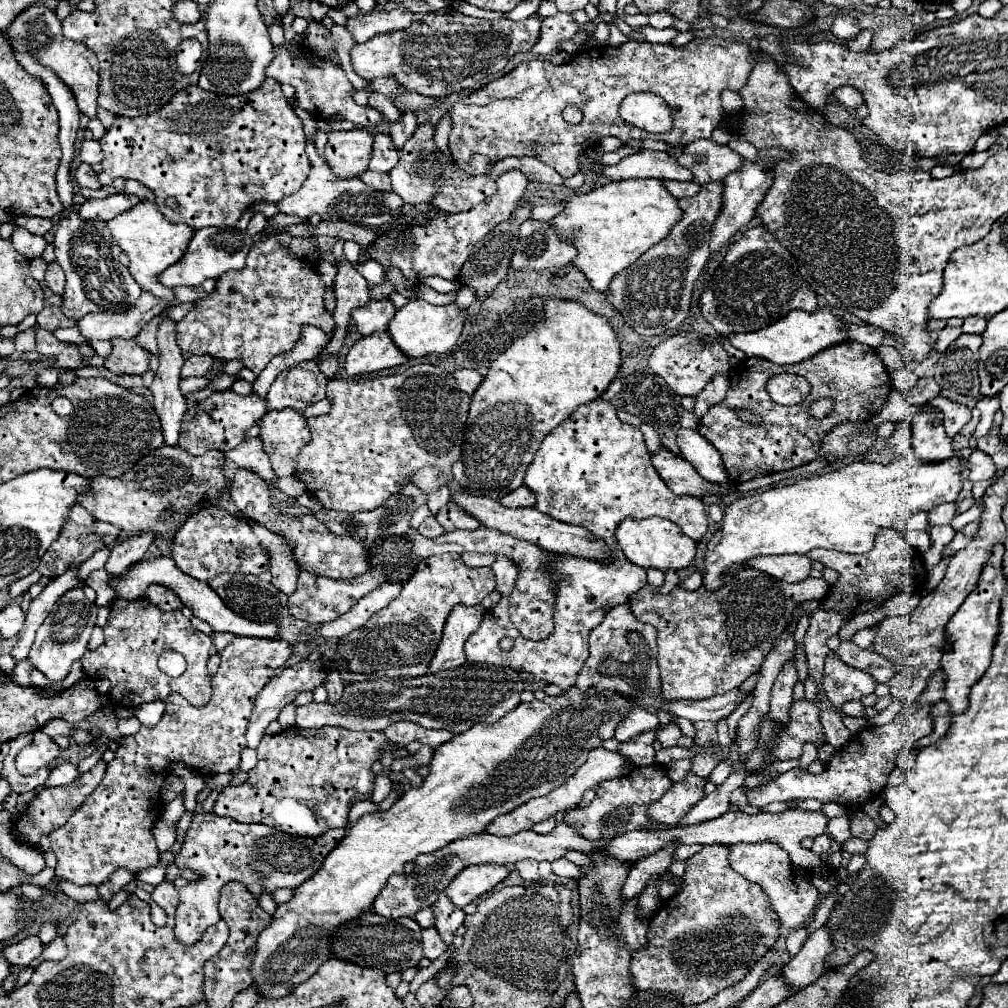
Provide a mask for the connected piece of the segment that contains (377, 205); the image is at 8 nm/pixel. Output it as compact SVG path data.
M313 138L306 140L305 152L310 160L311 170L307 180L303 182L303 186L297 190L297 194L291 194L287 198L283 198L283 202L279 202L279 212L285 214L295 214L301 218L309 218L311 212L319 214L321 218L341 218L353 224L363 224L363 226L381 226L381 220L387 220L387 212L391 214L391 220L401 220L405 214L401 212L403 208L403 200L401 196L397 196L395 192L379 192L373 190L371 186L367 186L365 182L361 182L357 176L355 178L339 178L333 174L331 166L327 166L327 162L317 156L317 151Z

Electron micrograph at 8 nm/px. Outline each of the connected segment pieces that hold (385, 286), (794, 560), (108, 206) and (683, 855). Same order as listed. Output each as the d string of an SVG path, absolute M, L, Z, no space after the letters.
M385 278L385 282L383 284L369 284L369 294L373 296L373 298L385 298L385 296L389 296L393 292L393 284Z
M783 554L783 556L757 556L747 562L749 568L765 572L783 582L801 582L809 578L811 560L805 554Z
M115 194L115 196L109 196L105 200L87 200L79 208L79 214L83 218L103 218L103 220L111 220L111 218L115 218L115 214L123 214L123 212L131 210L139 202L141 200L137 196Z
M699 844L695 845L680 845L676 849L676 851L673 854L673 860L674 861L685 861L693 854L696 854L697 852L701 851L703 849L703 846Z

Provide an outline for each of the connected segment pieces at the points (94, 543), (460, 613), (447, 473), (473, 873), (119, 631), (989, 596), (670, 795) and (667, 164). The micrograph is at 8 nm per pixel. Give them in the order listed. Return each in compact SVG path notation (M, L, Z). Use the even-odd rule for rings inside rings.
M81 504L71 510L71 518L63 534L59 534L59 538L39 562L39 574L49 578L61 576L69 568L83 564L97 550L101 550L103 540L95 532L95 522L97 520Z
M455 606L447 618L443 638L439 648L429 664L429 672L435 674L439 670L451 670L465 664L465 642L467 638L477 632L481 620L485 616L485 608L479 606Z
M415 364L409 366L403 374L391 374L391 376L377 376L377 378L361 378L361 380L329 380L327 382L327 400L331 402L331 410L323 416L309 418L309 430L311 430L311 442L303 446L303 452L299 452L297 458L297 476L303 480L307 486L307 492L317 496L327 510L339 510L339 512L363 512L363 510L375 510L385 504L385 500L393 494L399 494L401 486L411 482L419 486L423 492L431 494L443 486L449 486L453 482L451 466L461 458L461 444L463 444L463 430L465 430L465 420L469 412L469 402L471 398L459 390L455 378L447 374L445 370L433 366L433 364Z
M479 864L479 866L467 866L463 872L459 872L451 884L445 888L449 898L455 906L463 908L465 904L473 902L481 894L493 890L503 878L509 876L509 868L501 864Z
M147 598L137 600L113 600L111 616L105 624L105 642L97 650L87 650L81 658L83 672L91 680L111 682L111 700L119 706L137 708L145 702L165 702L171 692L179 692L193 706L203 706L211 696L211 680L207 674L207 658L211 650L211 638L191 626L191 622L179 612L163 612ZM165 650L177 650L187 660L187 672L179 678L169 678L157 668L157 658Z
M995 546L991 558L985 562L977 590L967 598L967 602L955 612L955 616L949 620L945 628L945 640L949 646L949 652L941 660L941 668L947 674L945 682L945 700L951 704L953 714L961 714L969 704L969 688L981 678L981 674L989 668L991 650L995 646L995 638L999 632L999 604L1001 596L1005 592L1007 578L1001 568L1001 548Z
M687 774L683 782L673 784L667 794L663 794L657 802L647 808L649 822L657 822L665 828L675 828L681 818L705 796L703 790L705 780L695 774Z
M643 150L623 158L615 166L605 166L601 172L609 180L627 180L627 178L659 178L659 180L693 180L693 174L677 162L677 158L667 152Z

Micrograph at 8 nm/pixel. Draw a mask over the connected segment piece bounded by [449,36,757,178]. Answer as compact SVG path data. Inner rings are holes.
M695 38L687 46L671 46L671 44L651 44L651 42L625 42L623 46L597 46L601 50L581 50L573 56L571 62L563 66L553 66L549 60L533 58L521 62L509 74L499 80L489 82L481 90L471 92L463 100L459 100L451 108L453 130L449 136L449 150L455 162L461 162L461 168L469 174L485 174L489 166L507 158L507 156L535 156L541 162L555 168L563 178L577 174L579 162L577 158L587 152L587 148L597 148L599 140L605 136L615 136L623 142L627 140L663 140L667 144L691 144L697 138L711 138L711 132L717 128L723 108L721 108L721 92L723 90L741 90L747 82L751 66L757 56L749 54L749 46L741 42L731 42L723 38ZM633 92L653 92L661 96L673 114L673 128L665 134L649 134L635 126L629 126L619 116L619 104L625 96ZM567 106L575 106L583 112L583 120L579 124L569 124L563 120L563 110Z

